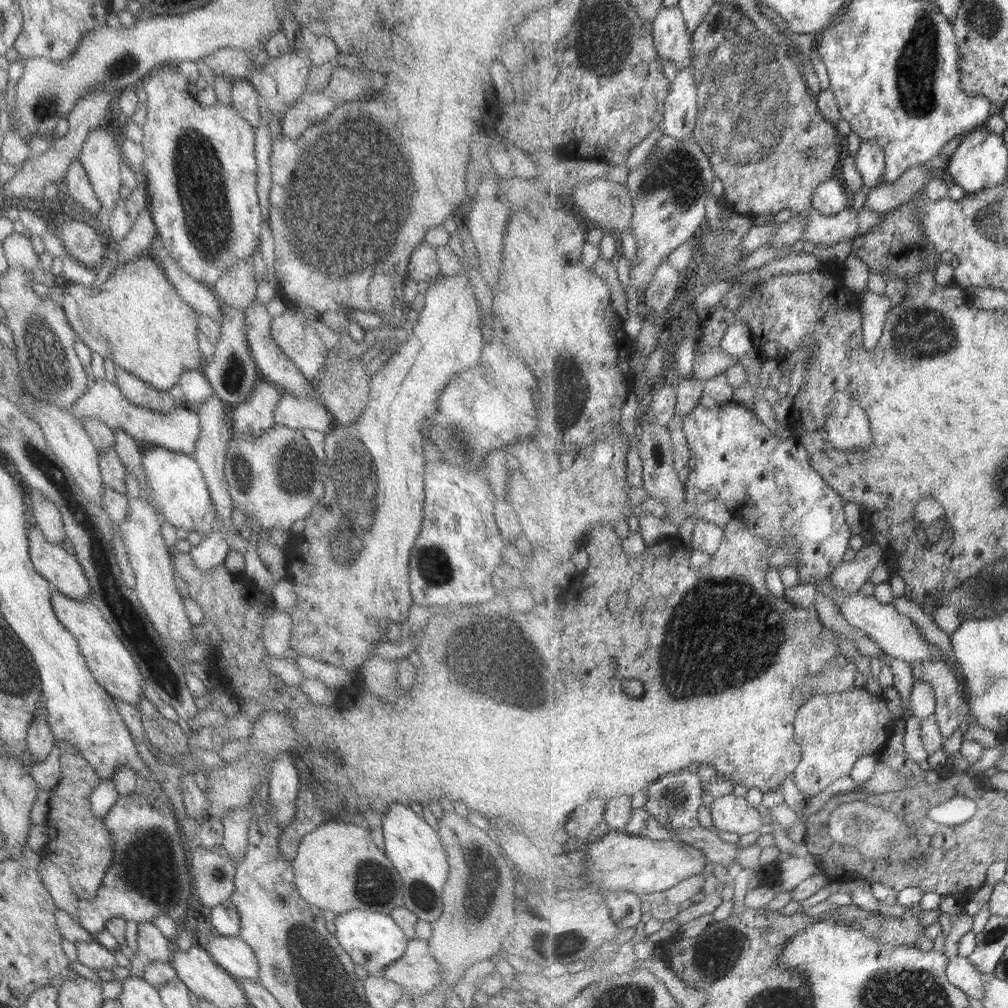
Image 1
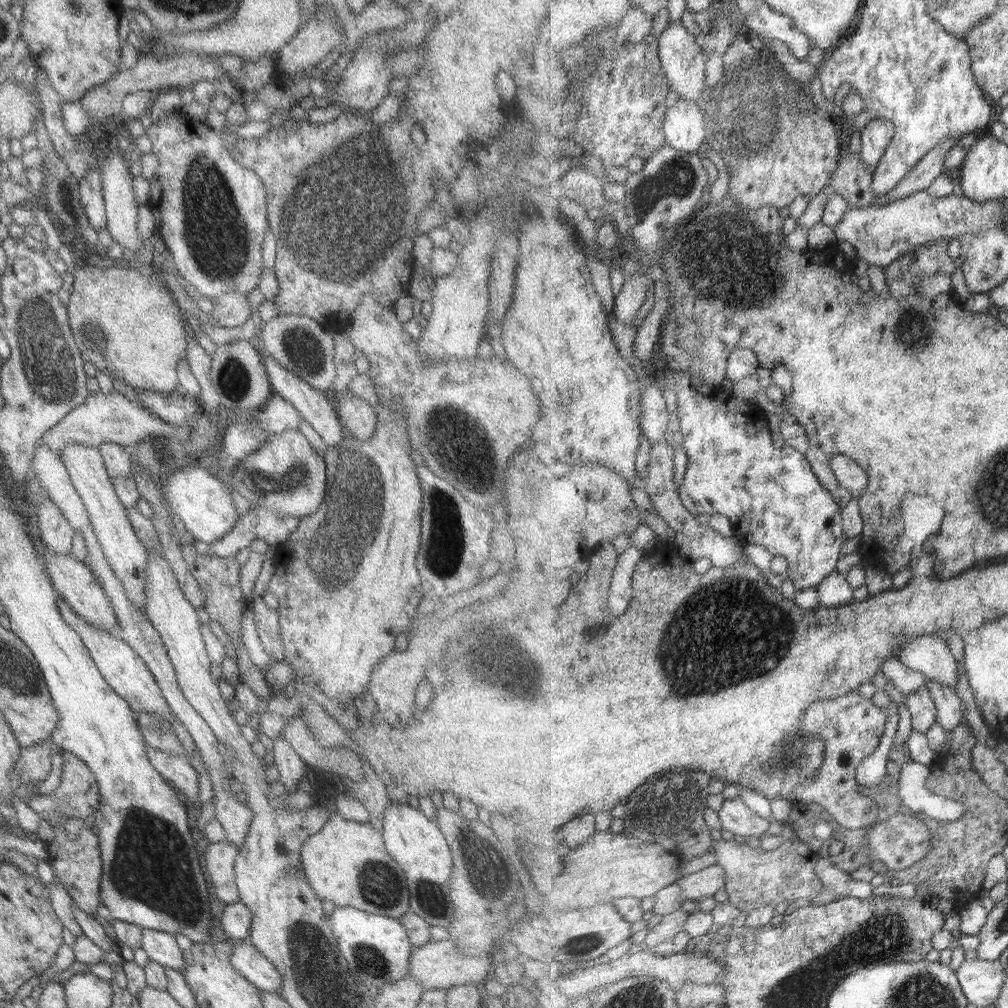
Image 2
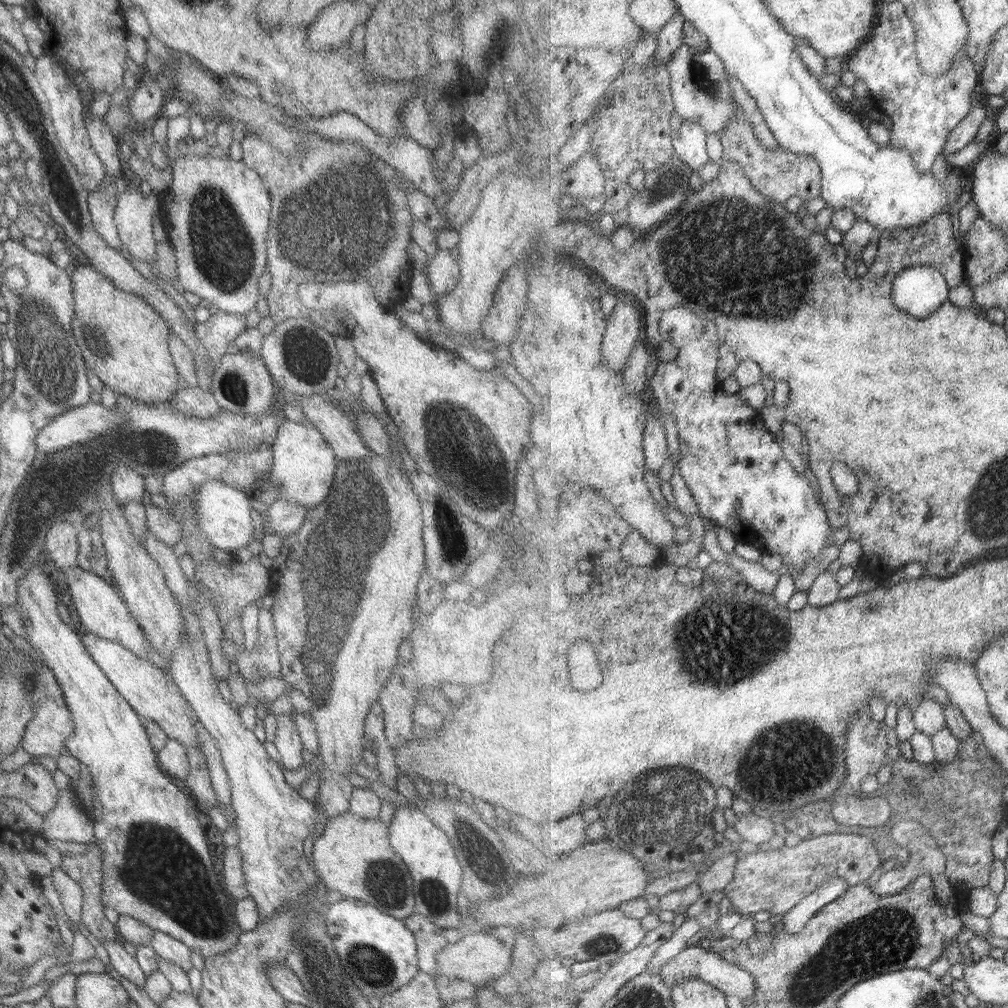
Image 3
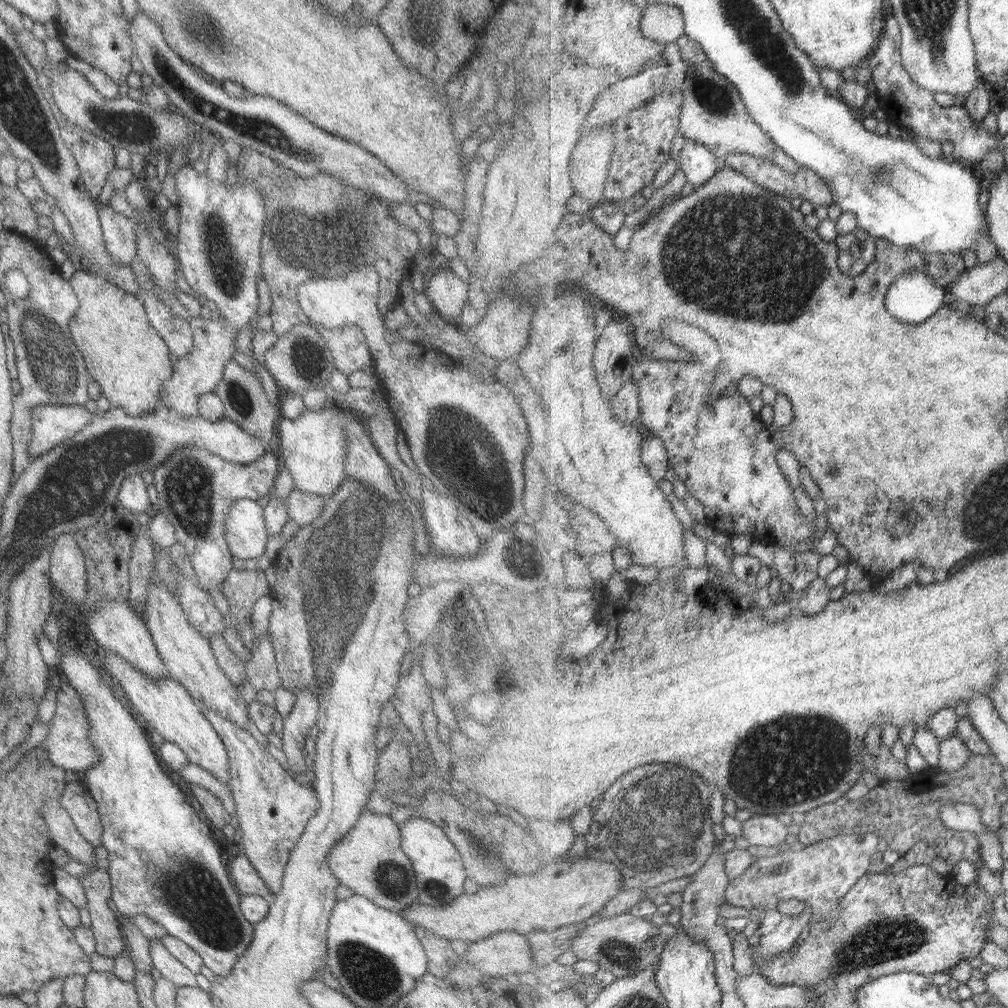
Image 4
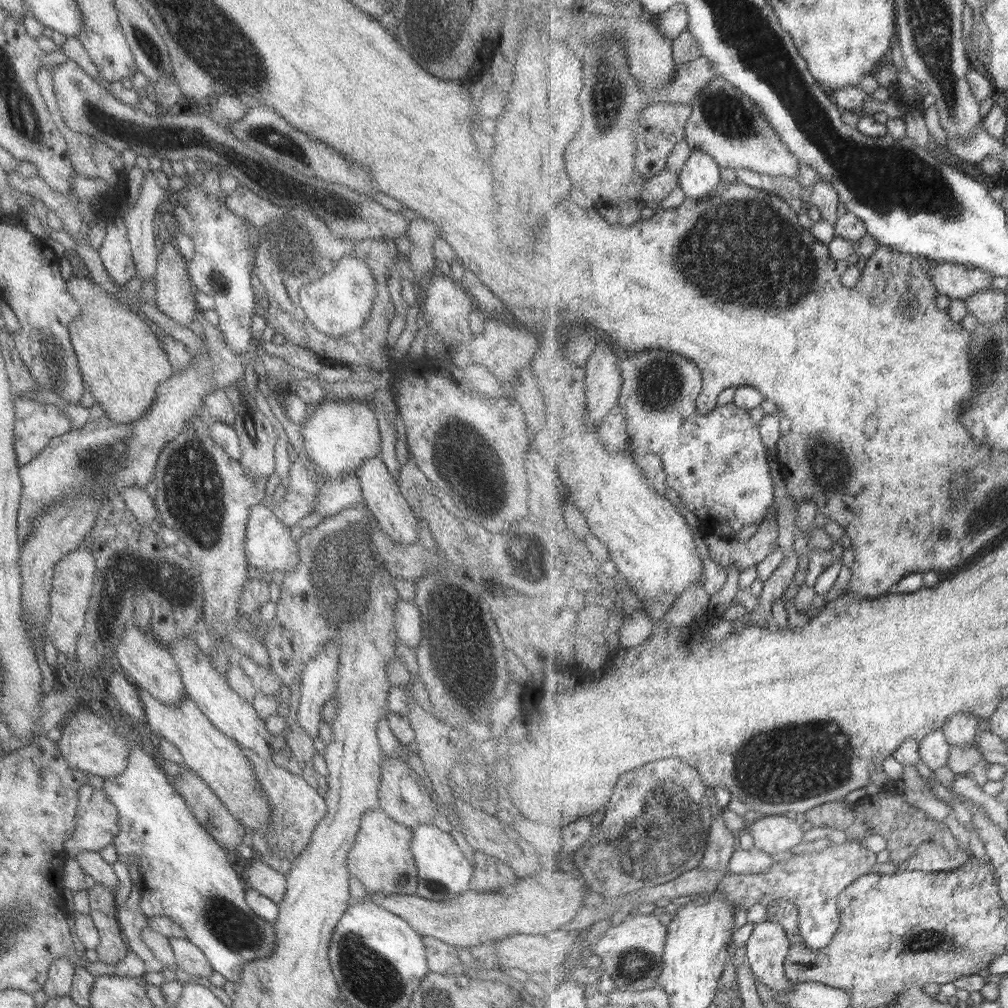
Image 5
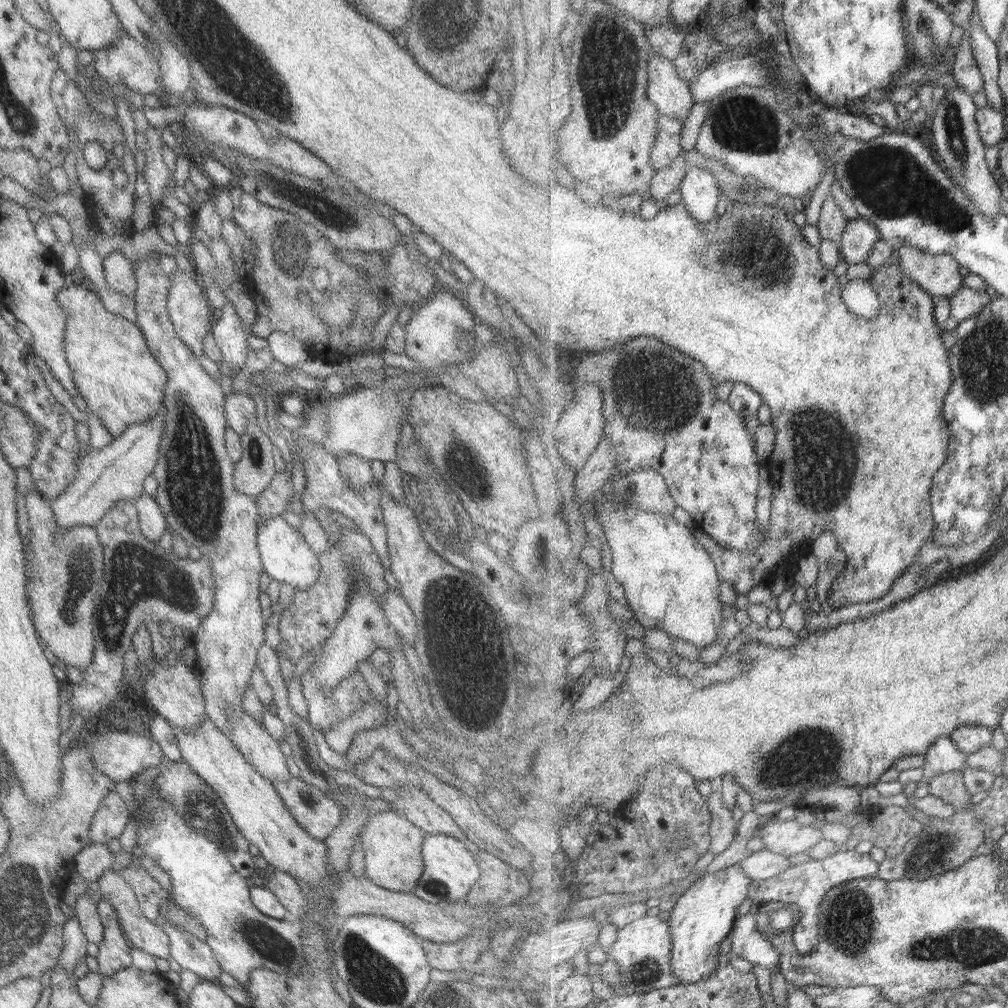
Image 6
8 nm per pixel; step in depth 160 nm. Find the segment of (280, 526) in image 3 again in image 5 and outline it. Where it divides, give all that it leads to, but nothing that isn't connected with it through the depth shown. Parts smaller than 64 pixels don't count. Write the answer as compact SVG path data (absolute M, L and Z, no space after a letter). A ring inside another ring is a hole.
M353 472L323 482L316 492L316 503L311 513L328 517L344 508L362 502L361 489Z

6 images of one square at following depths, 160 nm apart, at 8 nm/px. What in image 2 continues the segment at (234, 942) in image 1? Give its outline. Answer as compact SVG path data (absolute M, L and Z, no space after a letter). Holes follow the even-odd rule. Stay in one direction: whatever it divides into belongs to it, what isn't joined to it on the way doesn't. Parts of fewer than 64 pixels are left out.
M236 940L230 954L232 967L251 985L263 992L279 993L279 971L247 940Z

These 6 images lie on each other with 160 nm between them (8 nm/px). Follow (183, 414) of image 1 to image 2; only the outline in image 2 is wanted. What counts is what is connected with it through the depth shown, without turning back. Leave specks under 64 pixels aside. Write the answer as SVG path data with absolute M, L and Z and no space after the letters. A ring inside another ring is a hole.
M112 388L106 394L102 393L100 389L97 393L88 394L83 403L72 408L65 416L61 417L59 423L47 430L40 438L40 442L53 454L60 456L62 448L69 442L91 447L97 447L103 442L110 442L128 449L140 440L148 439L149 437L182 441L187 435L187 422L179 427L173 427L159 420L138 403L127 400L125 396L117 393Z

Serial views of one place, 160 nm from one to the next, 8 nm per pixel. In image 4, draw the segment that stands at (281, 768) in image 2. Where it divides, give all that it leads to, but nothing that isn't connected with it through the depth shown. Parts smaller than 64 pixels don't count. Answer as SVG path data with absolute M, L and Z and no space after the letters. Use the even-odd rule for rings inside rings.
M309 688L294 692L291 710L282 717L281 751L287 759L290 771L305 773L310 768L304 763L304 743L310 728L316 724L317 697Z

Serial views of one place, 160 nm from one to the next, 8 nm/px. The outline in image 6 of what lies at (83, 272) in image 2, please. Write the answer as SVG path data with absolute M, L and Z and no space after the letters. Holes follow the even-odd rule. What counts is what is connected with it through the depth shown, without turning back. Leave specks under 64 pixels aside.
M87 284L64 286L58 290L56 301L65 313L62 349L76 392L87 405L85 412L97 416L113 439L127 425L157 415L162 409L166 374L147 348L139 327L107 312Z

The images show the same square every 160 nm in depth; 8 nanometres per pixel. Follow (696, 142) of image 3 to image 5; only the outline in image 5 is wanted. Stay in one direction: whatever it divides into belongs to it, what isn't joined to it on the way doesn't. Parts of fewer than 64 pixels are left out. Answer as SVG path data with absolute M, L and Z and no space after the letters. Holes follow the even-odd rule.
M695 149L678 175L680 188L688 198L713 195L721 186L721 167L709 154Z

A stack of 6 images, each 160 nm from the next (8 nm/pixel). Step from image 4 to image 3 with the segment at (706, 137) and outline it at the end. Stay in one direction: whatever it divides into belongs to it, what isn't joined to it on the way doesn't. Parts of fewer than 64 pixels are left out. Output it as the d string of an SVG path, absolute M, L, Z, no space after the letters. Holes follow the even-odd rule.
M684 42L683 46L670 58L667 67L672 76L676 112L682 121L695 121L707 133L717 133L720 137L723 129L735 116L737 106L739 106L731 95L733 90L729 90L725 62L713 51L702 53Z

